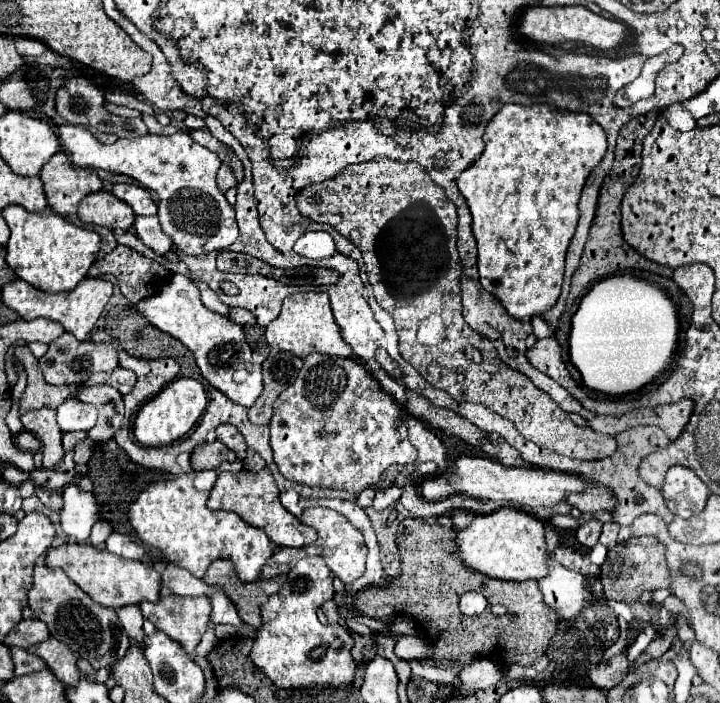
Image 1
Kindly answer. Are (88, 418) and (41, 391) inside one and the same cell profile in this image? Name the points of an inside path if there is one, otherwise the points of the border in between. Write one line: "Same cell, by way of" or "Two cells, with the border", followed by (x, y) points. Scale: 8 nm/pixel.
Two cells, with the border (56, 409), (61, 404), (63, 404), (65, 400), (68, 400), (70, 397), (74, 397)

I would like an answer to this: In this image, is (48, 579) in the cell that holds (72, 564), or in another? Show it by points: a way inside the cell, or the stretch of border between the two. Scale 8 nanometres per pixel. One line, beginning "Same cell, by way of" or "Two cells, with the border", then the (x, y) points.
Two cells, with the border (42, 561), (49, 568), (61, 569), (63, 572), (66, 572), (67, 576), (85, 591), (85, 594), (88, 594), (97, 604), (107, 607)

